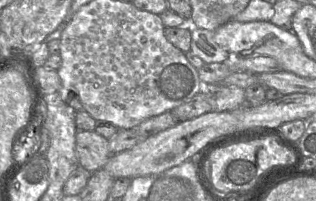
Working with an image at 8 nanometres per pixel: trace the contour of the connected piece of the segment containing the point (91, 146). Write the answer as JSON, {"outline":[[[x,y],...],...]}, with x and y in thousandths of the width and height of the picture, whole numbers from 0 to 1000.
{"outline":[[[244,652],[241,761],[247,816],[285,861],[323,841],[354,776],[345,701],[301,652]]]}

